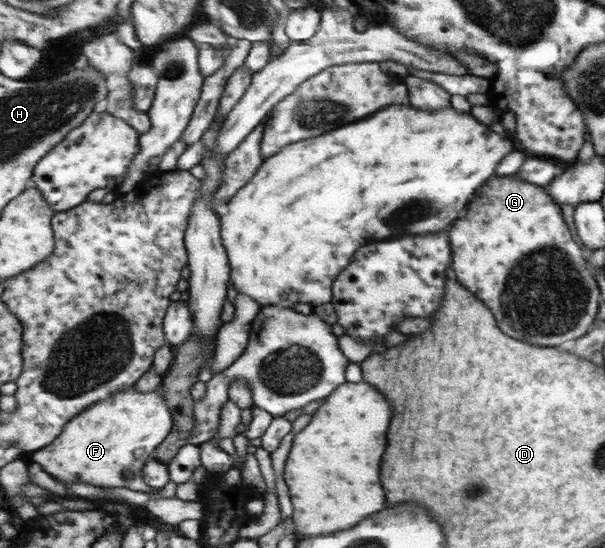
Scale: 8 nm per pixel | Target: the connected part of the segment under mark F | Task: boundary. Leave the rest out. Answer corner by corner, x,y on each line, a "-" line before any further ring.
135,386
130,389
111,394
110,398
94,403
77,417
73,418
63,433
53,442
51,447
44,447
32,455
34,465
43,465
53,477
71,483
71,481
85,481
97,487
129,487
133,491
157,494
161,489
152,488
144,479
142,471
146,463
155,457
156,450
169,437
174,429
174,415
167,405
163,391
139,391

